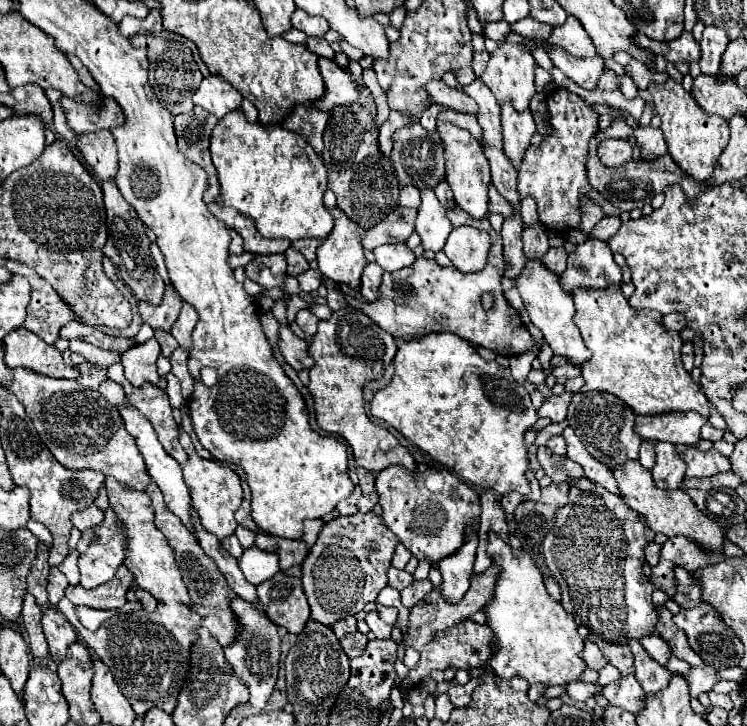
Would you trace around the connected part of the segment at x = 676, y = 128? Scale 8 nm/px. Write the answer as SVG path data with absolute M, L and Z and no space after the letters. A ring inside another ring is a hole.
M669 79L667 83L649 83L647 91L653 95L657 115L661 117L661 131L669 147L671 159L695 181L707 181L715 169L715 163L729 143L729 123L719 115L707 115L695 103L693 95L687 93L679 83Z

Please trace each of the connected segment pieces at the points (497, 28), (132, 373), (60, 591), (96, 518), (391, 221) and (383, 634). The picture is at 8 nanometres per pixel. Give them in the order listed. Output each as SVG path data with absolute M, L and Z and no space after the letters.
M499 21L499 23L487 23L483 33L485 33L485 37L495 39L497 43L501 43L501 39L503 39L505 35L509 35L509 33L511 33L511 25L509 25L507 21Z
M149 339L143 345L135 345L123 353L123 367L125 367L125 377L131 381L133 387L141 387L143 383L157 385L159 375L155 361L159 357L161 349L157 339Z
M53 567L51 575L49 575L49 583L47 583L47 593L49 593L49 603L51 605L59 603L68 585L65 575L57 567Z
M95 505L79 511L73 515L73 527L77 527L81 533L87 529L93 529L95 525L99 525L103 521L103 511L97 509Z
M397 207L387 215L387 219L383 219L383 223L377 223L365 233L365 237L361 239L363 249L373 251L379 245L405 243L409 235L415 231L415 217L417 217L417 209Z
M371 611L371 613L365 617L365 621L367 621L369 629L375 633L377 639L387 639L387 637L391 637L391 629L393 629L393 627L387 625L387 623L379 617L377 611Z

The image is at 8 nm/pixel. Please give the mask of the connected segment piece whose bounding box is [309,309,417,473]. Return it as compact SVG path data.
M339 309L331 319L319 321L319 331L309 345L309 355L315 359L315 367L309 371L309 391L315 399L317 425L327 433L341 435L353 449L355 465L371 473L379 473L391 465L401 465L409 471L415 471L417 467L411 453L399 445L385 427L373 423L363 409L363 387L369 381L383 377L385 367L393 363L395 353L395 339L357 309Z

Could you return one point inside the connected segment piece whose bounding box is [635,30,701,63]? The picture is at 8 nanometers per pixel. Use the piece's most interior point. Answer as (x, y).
(685, 49)

